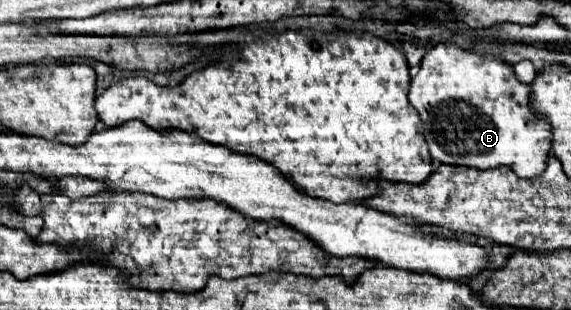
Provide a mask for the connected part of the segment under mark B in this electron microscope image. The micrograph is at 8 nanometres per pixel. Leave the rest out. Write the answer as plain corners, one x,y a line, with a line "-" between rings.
452,43
432,47
410,85
410,103
420,113
432,159
444,165
474,169
510,167
518,177
532,179
546,169
552,129
530,105
530,85
516,79
512,65
494,55
466,51

